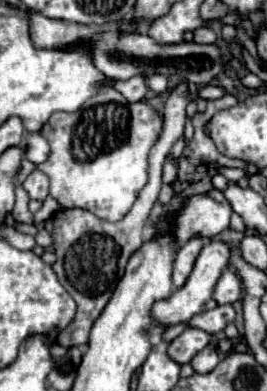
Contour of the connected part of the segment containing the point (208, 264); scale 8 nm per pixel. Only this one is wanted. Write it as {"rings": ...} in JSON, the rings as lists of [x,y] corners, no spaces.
{"rings":[[[210,241],[198,255],[196,263],[194,263],[194,269],[186,281],[186,285],[182,289],[176,289],[168,299],[164,301],[156,301],[154,307],[152,307],[152,317],[154,321],[168,329],[176,323],[184,323],[188,321],[190,317],[194,317],[196,313],[200,313],[204,309],[204,303],[212,297],[212,291],[214,291],[214,285],[222,273],[222,269],[228,265],[228,257],[230,257],[230,245],[226,243],[218,243],[218,241]]]}

